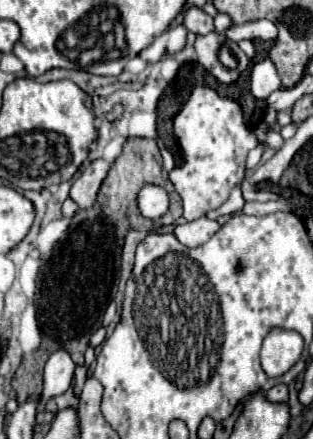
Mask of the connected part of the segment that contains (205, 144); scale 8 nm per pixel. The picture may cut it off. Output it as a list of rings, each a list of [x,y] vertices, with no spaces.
[[[193,87],[189,101],[173,119],[175,135],[185,155],[185,163],[169,173],[177,193],[183,201],[183,217],[187,221],[195,221],[205,217],[209,211],[219,209],[231,189],[245,175],[245,159],[249,149],[255,143],[255,135],[245,127],[243,111],[237,101],[227,97],[219,97],[217,91],[209,87]]]

